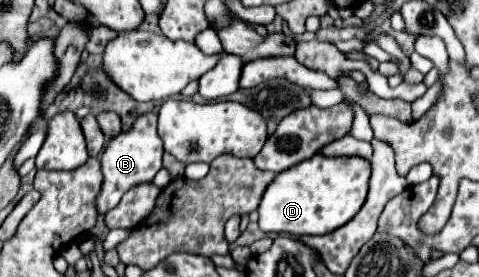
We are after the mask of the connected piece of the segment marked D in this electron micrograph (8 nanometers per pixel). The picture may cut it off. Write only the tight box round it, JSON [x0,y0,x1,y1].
[258,154,370,236]

